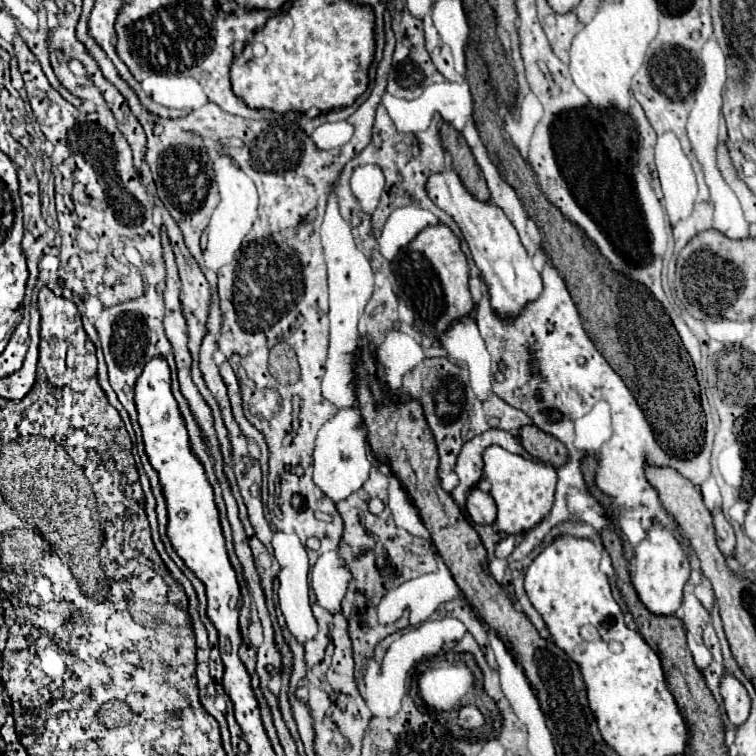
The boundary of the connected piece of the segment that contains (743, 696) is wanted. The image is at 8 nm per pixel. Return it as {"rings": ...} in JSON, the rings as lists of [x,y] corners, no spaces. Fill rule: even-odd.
{"rings":[[[724,674],[722,684],[720,684],[720,694],[724,698],[724,706],[726,706],[730,722],[734,726],[744,724],[750,714],[750,698],[748,698],[746,688],[730,674]]]}

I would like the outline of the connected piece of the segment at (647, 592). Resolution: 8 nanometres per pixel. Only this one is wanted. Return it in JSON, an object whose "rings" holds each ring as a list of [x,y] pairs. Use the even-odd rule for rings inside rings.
{"rings":[[[654,524],[648,536],[636,546],[636,574],[632,578],[632,586],[640,598],[640,602],[656,616],[670,616],[682,604],[682,588],[690,576],[690,562],[678,544],[678,540],[662,526]]]}

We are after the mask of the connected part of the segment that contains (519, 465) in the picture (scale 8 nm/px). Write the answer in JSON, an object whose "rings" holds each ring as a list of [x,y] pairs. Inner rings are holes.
{"rings":[[[490,446],[484,452],[484,478],[492,484],[490,494],[498,506],[496,524],[502,532],[520,534],[532,530],[550,514],[556,490],[556,470],[552,466],[506,452],[500,446]]]}

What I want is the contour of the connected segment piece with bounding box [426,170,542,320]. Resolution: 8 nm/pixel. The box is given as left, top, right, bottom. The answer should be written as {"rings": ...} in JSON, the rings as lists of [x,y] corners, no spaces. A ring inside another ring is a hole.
{"rings":[[[454,170],[430,176],[426,188],[428,188],[430,200],[440,210],[450,214],[454,218],[454,222],[458,224],[458,228],[462,230],[462,236],[468,242],[468,248],[482,274],[482,280],[488,286],[490,304],[492,304],[494,314],[502,320],[518,318],[530,302],[538,300],[538,296],[542,292],[542,280],[540,280],[538,272],[534,270],[532,258],[526,254],[508,216],[496,204],[476,200],[462,186],[462,182]]]}

